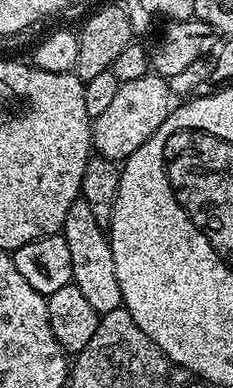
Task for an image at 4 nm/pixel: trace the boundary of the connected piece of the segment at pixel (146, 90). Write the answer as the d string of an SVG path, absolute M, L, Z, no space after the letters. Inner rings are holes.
M149 72L146 76L138 76L138 80L121 82L114 100L102 111L102 116L91 119L92 123L92 149L99 157L108 158L117 164L123 163L142 144L162 128L162 124L168 118L173 109L172 90L169 79L155 72Z

